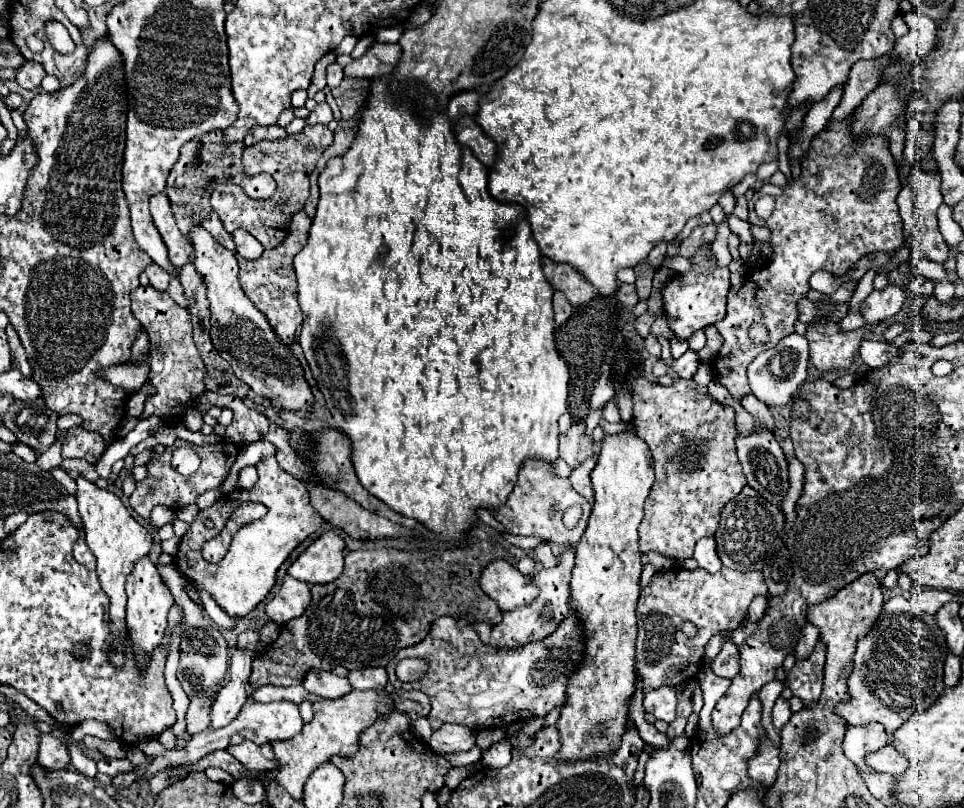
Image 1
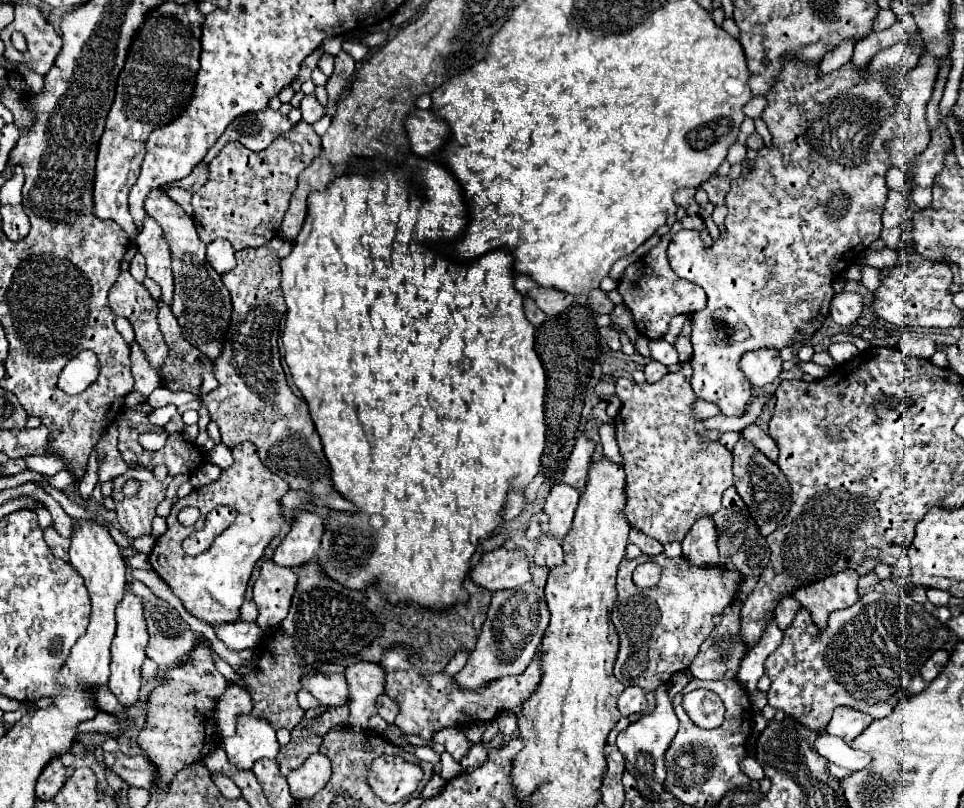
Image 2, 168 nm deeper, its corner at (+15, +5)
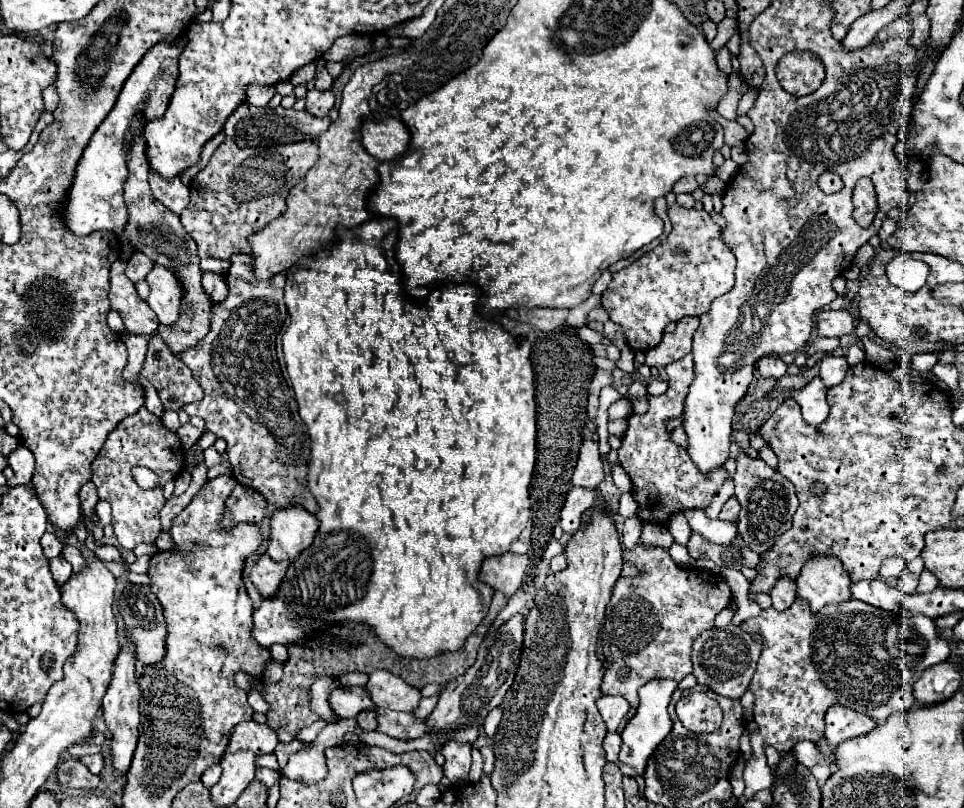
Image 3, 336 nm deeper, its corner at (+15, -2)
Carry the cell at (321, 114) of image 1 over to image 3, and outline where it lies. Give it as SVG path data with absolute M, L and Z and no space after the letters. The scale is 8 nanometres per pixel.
M310 90L306 94L306 112L310 116L316 116L316 118L326 118L328 112L334 108L334 94L328 90L328 92L320 92L320 90Z

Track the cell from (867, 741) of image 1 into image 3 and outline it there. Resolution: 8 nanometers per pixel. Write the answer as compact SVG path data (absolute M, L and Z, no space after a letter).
M846 706L828 708L828 714L826 714L826 740L834 748L844 740L868 734L874 728L876 728L876 724L860 712L848 710Z

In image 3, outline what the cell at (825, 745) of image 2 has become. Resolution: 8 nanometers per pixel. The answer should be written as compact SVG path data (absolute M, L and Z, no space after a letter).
M810 740L798 742L798 744L794 746L794 756L796 756L796 760L798 760L800 764L804 764L804 766L808 766L808 768L820 764L822 760L826 760L830 766L836 766L834 752L832 752L830 756L824 756L824 754L820 752L820 748L816 746L816 742L810 742Z

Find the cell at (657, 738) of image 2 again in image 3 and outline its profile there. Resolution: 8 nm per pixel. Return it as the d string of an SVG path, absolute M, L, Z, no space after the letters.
M654 680L640 688L640 706L636 710L636 716L622 730L622 746L620 746L620 762L632 766L638 774L644 774L650 756L654 754L658 744L672 732L672 720L666 708L676 688L678 684L672 680Z

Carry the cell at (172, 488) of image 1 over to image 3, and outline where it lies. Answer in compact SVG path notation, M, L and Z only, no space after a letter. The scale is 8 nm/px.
M144 406L124 418L108 436L106 444L102 446L98 458L92 462L92 482L98 488L100 500L110 502L112 506L112 524L114 534L122 548L134 550L140 542L154 542L156 536L162 532L160 526L160 510L166 504L166 498L162 496L162 488L156 490L142 490L138 484L134 484L134 478L130 474L132 466L146 466L152 468L160 476L160 486L168 480L174 480L176 474L184 470L184 448L176 432L170 432L162 420L146 410Z

